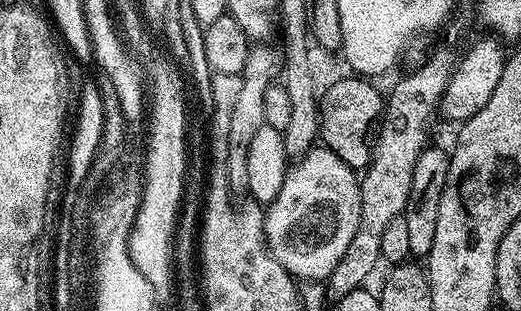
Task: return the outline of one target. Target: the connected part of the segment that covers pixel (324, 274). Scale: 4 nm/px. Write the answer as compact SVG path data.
M317 145L289 170L278 197L263 212L267 251L297 280L327 280L358 230L361 180L334 152Z

